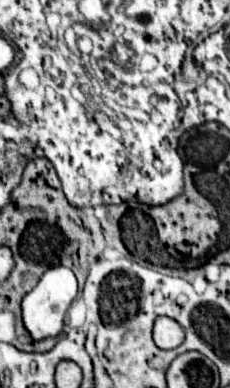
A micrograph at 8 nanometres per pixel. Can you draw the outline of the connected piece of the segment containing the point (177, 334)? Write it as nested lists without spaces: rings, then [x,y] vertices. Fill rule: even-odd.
[[[159,317],[155,321],[155,329],[153,329],[153,341],[159,349],[175,349],[183,343],[185,339],[185,331],[183,327],[169,317]]]

